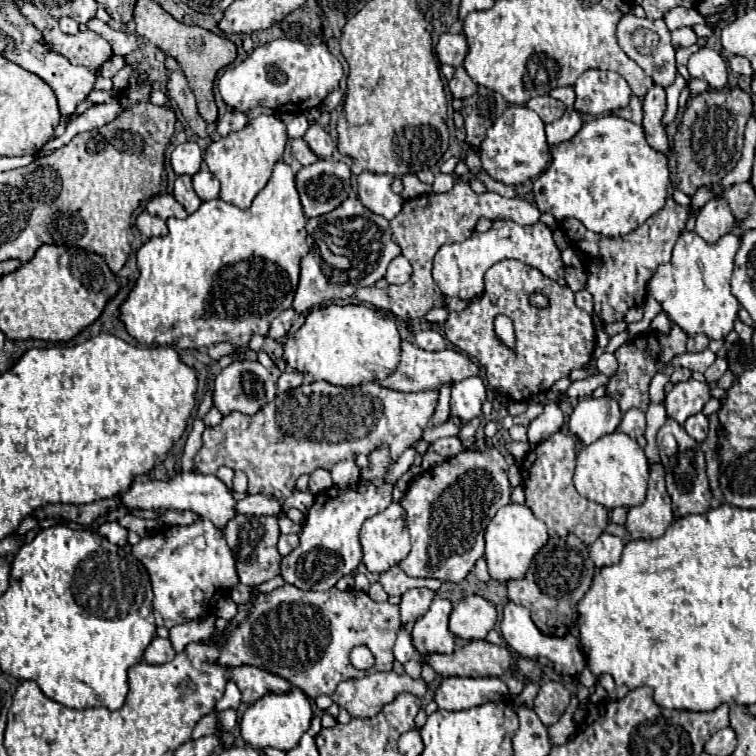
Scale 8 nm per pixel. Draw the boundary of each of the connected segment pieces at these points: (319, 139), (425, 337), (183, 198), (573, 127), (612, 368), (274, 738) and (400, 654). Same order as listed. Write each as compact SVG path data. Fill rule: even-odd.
M312 124L308 128L308 132L304 134L304 140L308 142L310 150L318 156L318 158L330 158L334 152L334 142L330 138L330 134L320 126L320 124Z
M422 330L422 332L418 332L416 338L414 338L414 344L418 348L422 348L422 350L444 350L446 348L444 336L440 336L434 330Z
M178 176L176 182L174 182L174 198L186 208L188 214L196 212L198 206L202 204L202 200L196 196L190 180L192 180L190 176Z
M568 110L560 120L554 120L546 126L546 138L550 146L556 146L560 142L566 142L578 134L582 128L582 118L578 112Z
M604 352L602 356L598 356L598 360L596 360L596 370L598 370L600 374L612 376L612 374L616 372L616 368L618 368L618 362L616 362L614 354L610 354L610 352Z
M294 688L288 694L266 694L258 702L250 704L242 714L240 736L248 746L256 750L270 746L288 752L300 742L300 736L310 728L310 720L312 720L312 708L308 696L302 690Z
M401 627L397 634L393 652L395 659L402 664L411 660L417 653L412 644L411 634L404 627Z

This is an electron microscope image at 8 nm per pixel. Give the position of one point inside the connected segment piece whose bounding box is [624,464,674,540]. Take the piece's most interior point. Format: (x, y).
(649, 520)

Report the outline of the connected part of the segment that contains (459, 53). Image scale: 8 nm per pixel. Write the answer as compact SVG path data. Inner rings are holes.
M442 34L438 44L436 44L436 56L440 64L450 64L458 68L468 52L468 44L464 34Z

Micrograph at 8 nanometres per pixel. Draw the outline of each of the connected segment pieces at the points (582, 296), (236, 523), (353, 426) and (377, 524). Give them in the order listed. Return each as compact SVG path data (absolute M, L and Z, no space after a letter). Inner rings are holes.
M578 290L578 292L576 292L576 306L578 306L580 310L584 310L586 314L592 316L592 306L594 306L594 302L592 302L590 292L586 292L586 290Z
M234 516L224 528L224 536L230 550L234 552L236 570L242 584L254 588L280 574L282 556L278 554L278 548L276 548L278 536L280 536L276 516Z
M312 382L278 394L270 404L264 404L256 414L230 412L216 426L206 426L202 434L202 448L194 456L194 470L198 474L216 474L220 466L240 470L248 476L250 494L268 494L284 502L302 474L312 474L316 468L332 470L340 460L354 460L358 454L370 454L380 446L388 446L390 458L396 462L402 452L422 438L428 420L438 406L438 390L426 392L398 392L382 388L378 382L368 382L354 388L340 388L328 382Z
M390 504L384 512L366 520L360 530L362 562L370 572L386 572L410 552L410 534L400 504Z

